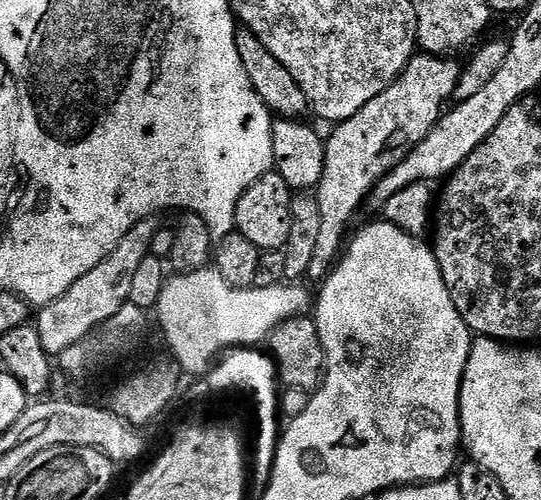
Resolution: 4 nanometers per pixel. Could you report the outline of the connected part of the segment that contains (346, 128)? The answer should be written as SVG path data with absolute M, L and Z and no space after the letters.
M414 54L407 66L383 90L383 94L375 94L363 110L359 110L351 118L340 121L337 128L325 140L325 161L323 162L323 178L315 189L315 195L319 202L320 229L319 239L315 245L315 258L311 258L308 279L324 281L334 267L335 261L342 255L343 245L346 243L345 231L353 220L353 215L361 208L364 200L370 199L375 185L390 172L400 160L407 155L412 148L419 146L423 138L427 138L429 131L441 121L447 105L454 99L457 83L461 77L461 68L458 65L448 64L448 59L428 54Z

